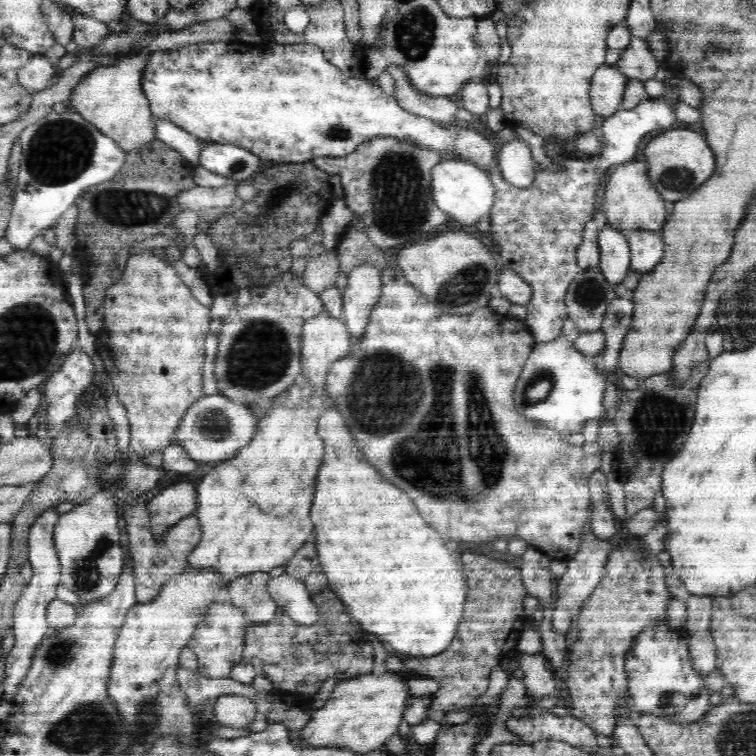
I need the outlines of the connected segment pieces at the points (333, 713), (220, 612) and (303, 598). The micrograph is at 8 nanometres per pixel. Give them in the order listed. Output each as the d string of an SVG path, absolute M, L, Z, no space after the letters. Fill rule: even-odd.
M370 673L338 680L324 706L314 711L309 721L303 726L304 730L300 732L300 740L302 740L300 746L320 748L330 744L340 744L353 749L356 753L367 753L370 750L382 748L386 740L398 732L398 724L402 722L402 714L407 707L406 696L408 696L408 686L392 674L372 676Z
M212 603L208 607L208 614L203 622L196 626L187 647L194 652L198 659L199 674L207 678L228 677L233 666L242 660L244 650L244 636L246 628L250 625L243 614L242 608L231 604Z
M285 572L270 580L269 594L276 601L280 612L297 624L308 626L318 622L318 607L302 580Z

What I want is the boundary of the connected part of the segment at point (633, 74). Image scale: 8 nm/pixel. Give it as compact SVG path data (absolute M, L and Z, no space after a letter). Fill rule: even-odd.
M634 37L630 45L620 52L616 66L629 76L630 80L638 80L643 83L654 79L658 68L662 65L656 61L656 57L650 50L650 41Z

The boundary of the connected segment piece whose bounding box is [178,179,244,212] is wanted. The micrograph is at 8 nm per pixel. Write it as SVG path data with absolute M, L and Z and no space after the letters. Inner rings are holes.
M229 179L228 183L218 188L197 186L182 193L178 202L181 202L181 210L188 209L195 212L214 207L225 208L232 205L234 198L238 198L236 188L241 183L244 184L244 182Z

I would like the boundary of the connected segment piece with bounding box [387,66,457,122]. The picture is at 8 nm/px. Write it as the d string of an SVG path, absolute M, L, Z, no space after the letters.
M390 66L388 75L394 79L395 89L393 97L397 103L410 114L429 118L436 122L456 121L457 106L454 101L445 96L428 95L412 87L404 68Z

